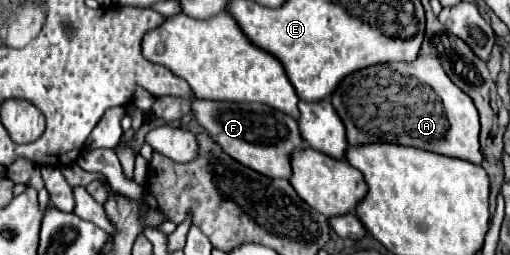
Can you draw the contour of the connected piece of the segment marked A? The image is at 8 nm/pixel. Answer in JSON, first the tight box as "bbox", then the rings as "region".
{"bbox":[330,56,482,162],"region":[[[418,56],[414,62],[384,62],[348,74],[332,92],[330,102],[346,126],[350,144],[390,142],[436,154],[482,162],[478,112],[442,70],[436,56]]]}

